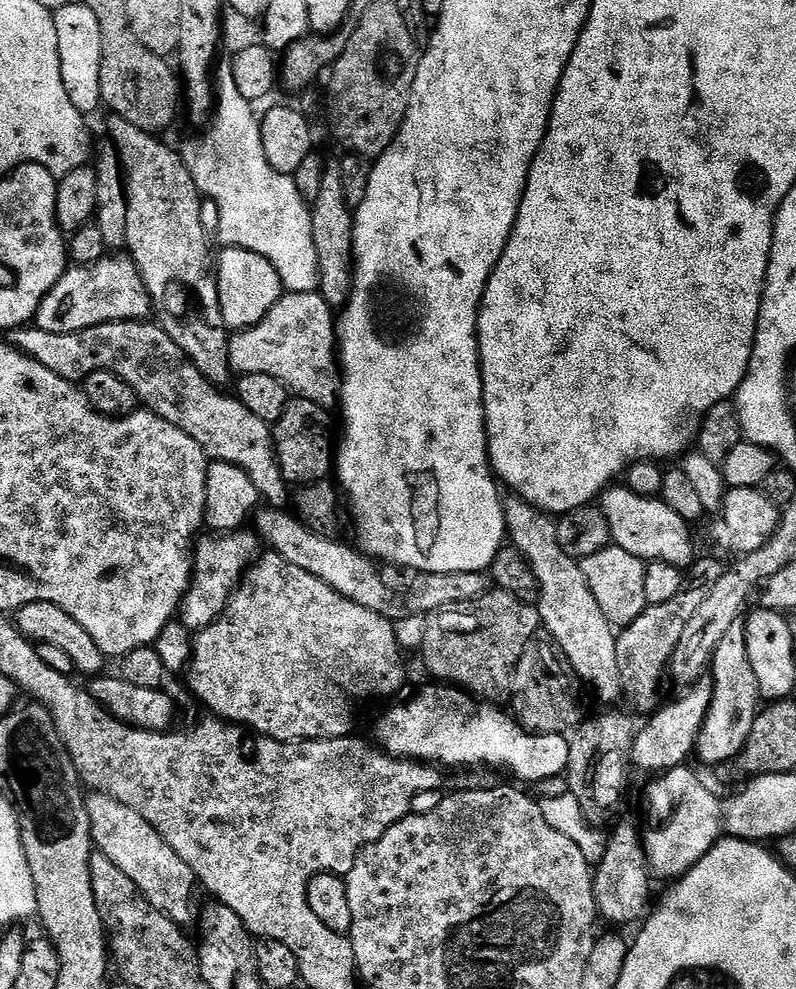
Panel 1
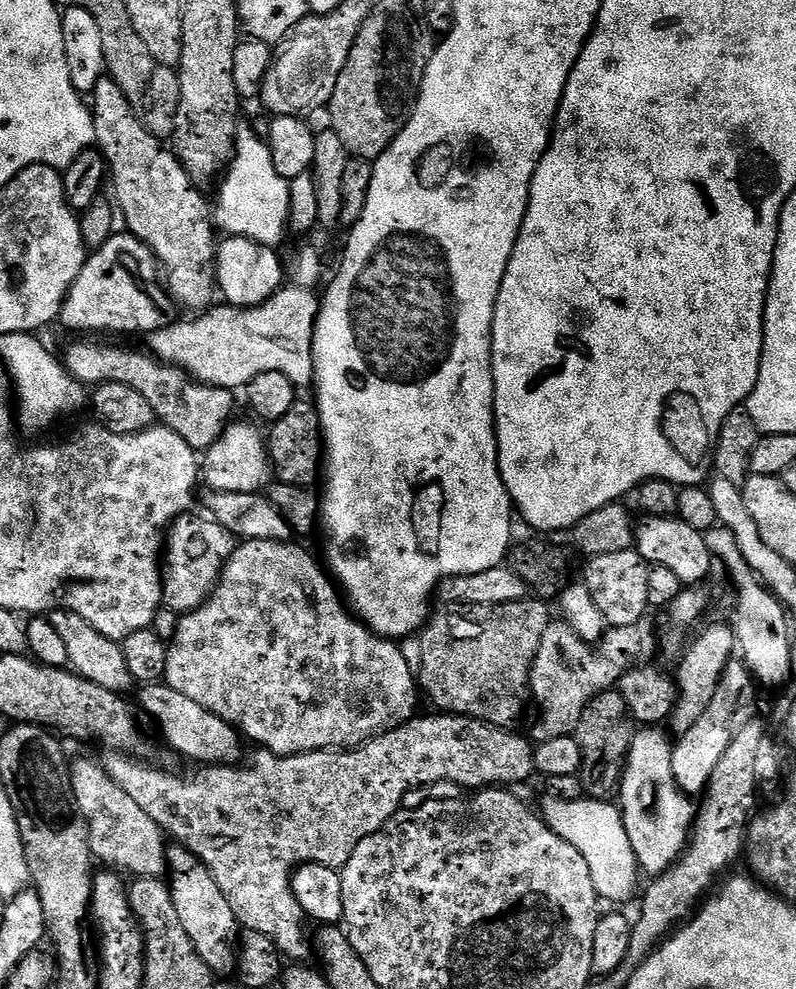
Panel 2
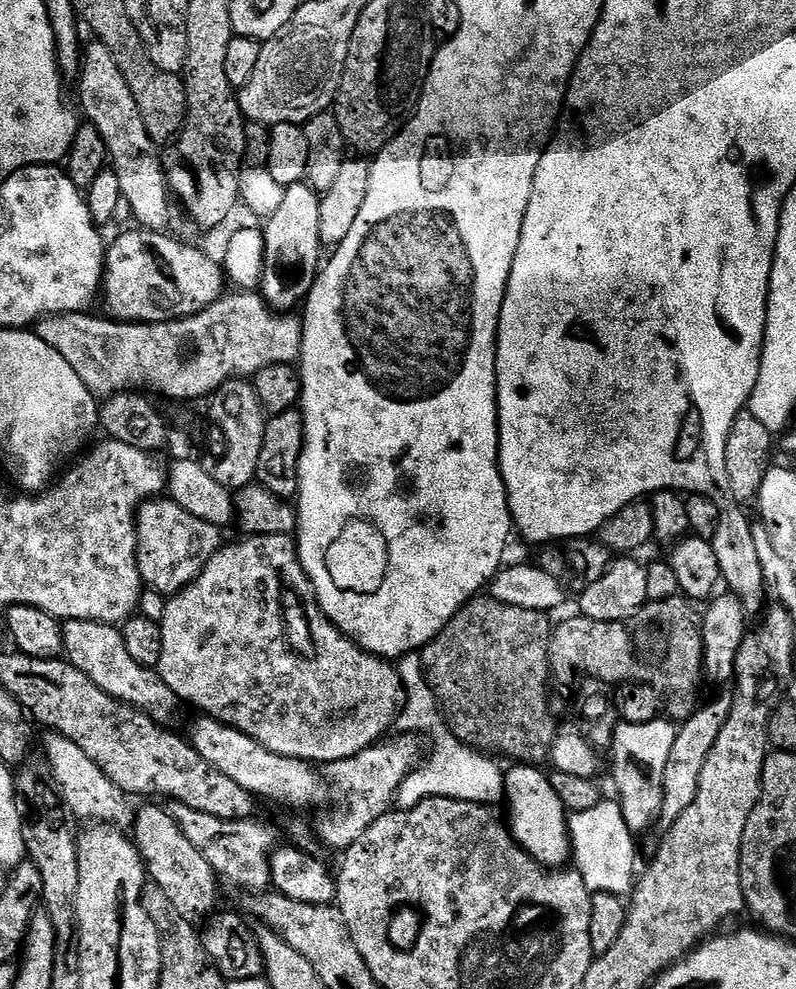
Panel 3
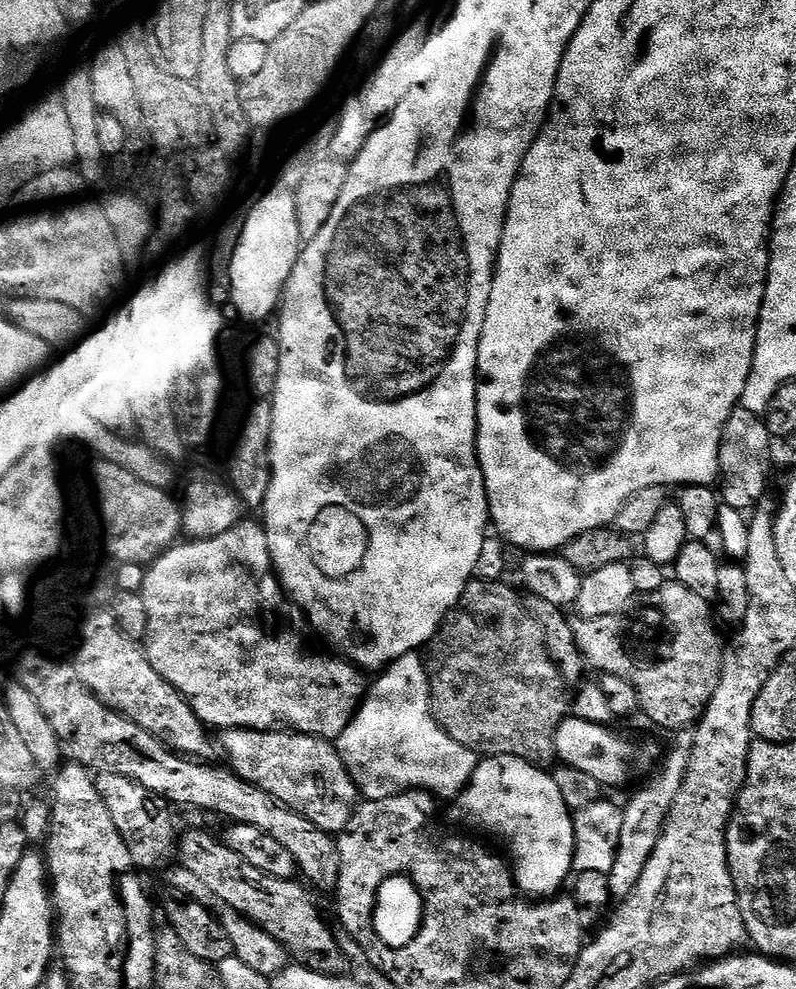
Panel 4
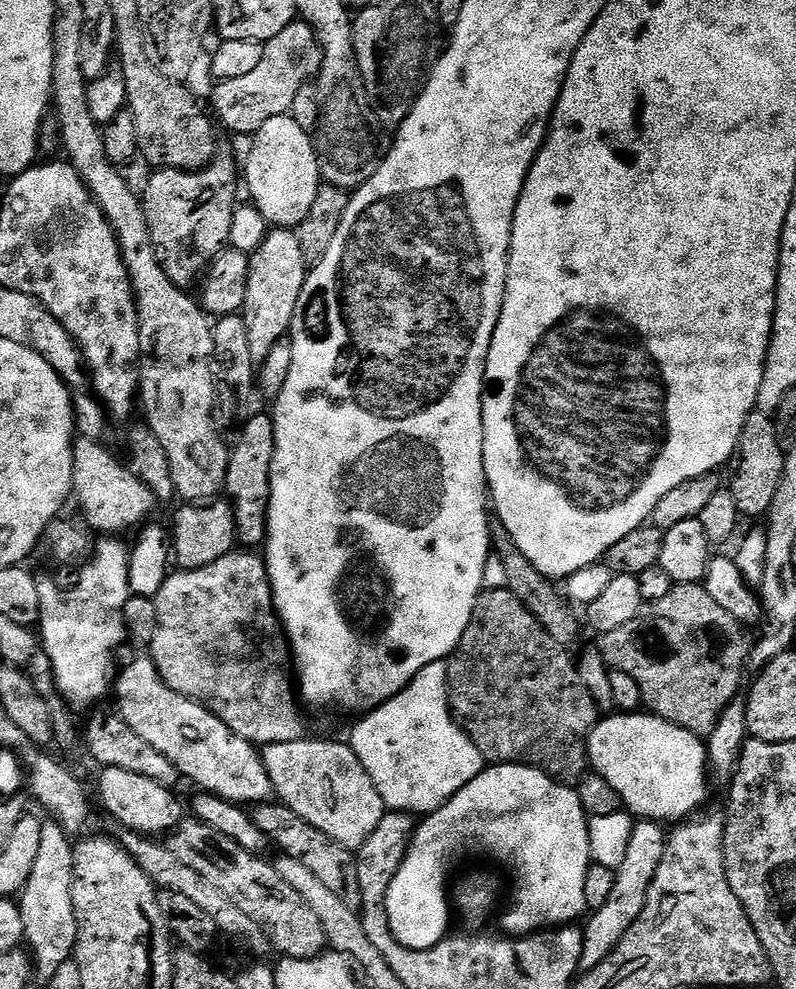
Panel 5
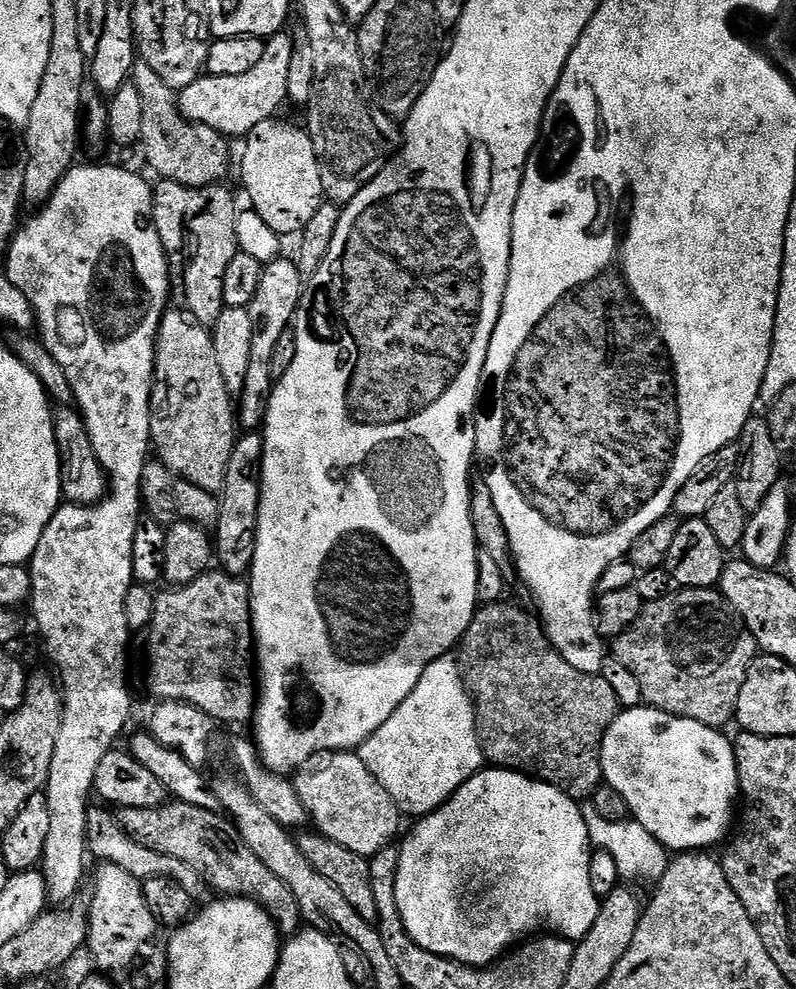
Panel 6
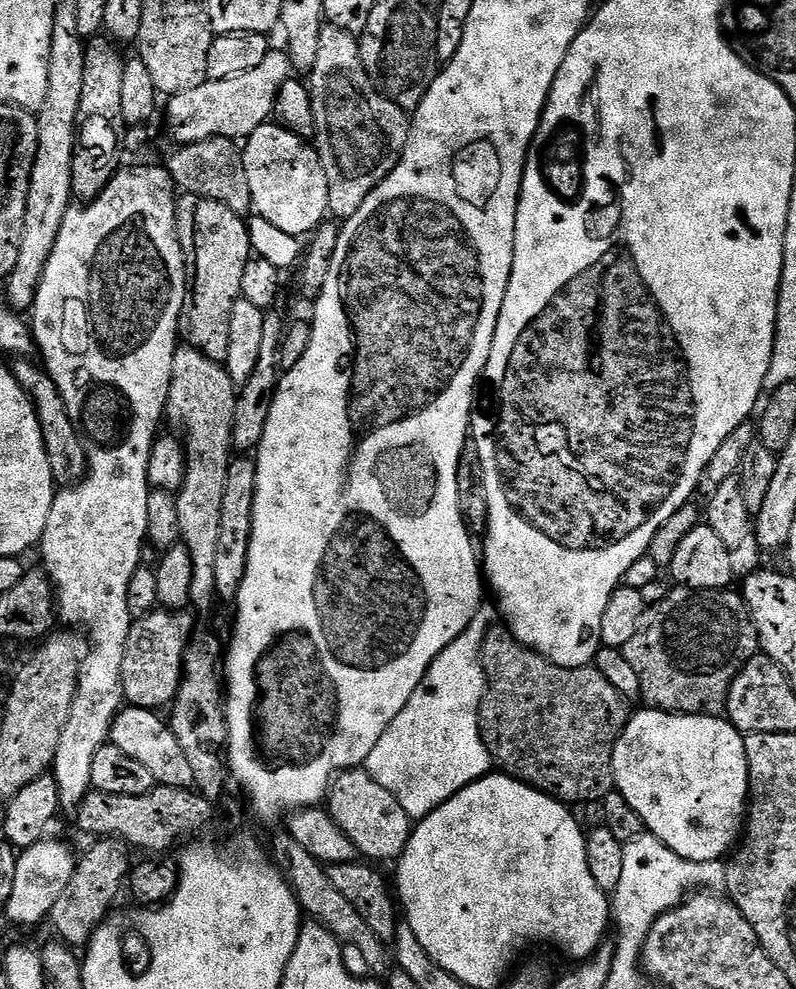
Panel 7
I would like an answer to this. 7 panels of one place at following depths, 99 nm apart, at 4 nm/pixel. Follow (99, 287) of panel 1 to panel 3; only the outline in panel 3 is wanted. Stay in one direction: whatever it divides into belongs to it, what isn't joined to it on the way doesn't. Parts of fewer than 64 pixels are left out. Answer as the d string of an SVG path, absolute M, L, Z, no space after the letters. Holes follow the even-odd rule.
M135 230L124 232L106 248L104 282L102 285L102 304L108 307L107 315L113 320L134 324L161 324L167 320L182 320L185 316L196 316L206 310L220 297L225 295L226 275L221 261L207 256L200 248L192 244L183 244L180 240L164 232Z

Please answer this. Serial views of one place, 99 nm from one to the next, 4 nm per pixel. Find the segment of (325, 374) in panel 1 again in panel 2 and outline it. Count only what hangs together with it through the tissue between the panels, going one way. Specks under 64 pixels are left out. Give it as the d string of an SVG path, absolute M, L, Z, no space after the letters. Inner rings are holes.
M284 286L279 291L273 293L268 300L262 302L260 305L252 307L231 307L213 306L203 314L197 315L195 318L188 318L192 320L177 319L175 322L160 328L156 332L147 333L146 344L147 351L151 352L158 360L165 360L167 364L173 364L176 368L181 368L183 372L188 373L194 380L199 380L201 384L209 384L215 388L230 388L233 390L243 389L245 384L250 382L250 378L258 378L258 374L286 374L286 378L290 378L290 382L294 382L297 389L304 390L304 387L311 385L316 378L316 362L315 362L315 334L316 334L316 319L320 313L321 297L317 295L311 288L301 288L299 286Z

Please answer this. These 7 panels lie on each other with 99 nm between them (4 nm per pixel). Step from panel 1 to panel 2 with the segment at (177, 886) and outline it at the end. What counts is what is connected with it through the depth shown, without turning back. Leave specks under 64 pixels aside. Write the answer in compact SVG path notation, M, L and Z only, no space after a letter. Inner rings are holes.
M80 760L71 765L72 789L76 799L76 809L88 827L88 837L92 847L92 855L101 865L112 870L119 870L132 878L161 879L168 872L168 848L166 833L110 778L103 763L92 760Z

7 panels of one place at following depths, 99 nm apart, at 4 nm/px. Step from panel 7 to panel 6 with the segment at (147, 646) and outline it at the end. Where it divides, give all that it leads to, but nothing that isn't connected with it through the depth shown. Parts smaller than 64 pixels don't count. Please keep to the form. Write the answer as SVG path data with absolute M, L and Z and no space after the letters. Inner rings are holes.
M209 570L200 575L194 582L190 582L181 588L169 587L168 592L162 590L156 592L154 602L154 618L146 629L148 636L148 688L156 695L157 701L180 700L183 704L193 704L202 709L207 716L224 724L244 724L253 719L256 714L256 702L258 699L258 680L254 675L254 637L252 635L252 589L247 579L238 576L229 576L223 570Z

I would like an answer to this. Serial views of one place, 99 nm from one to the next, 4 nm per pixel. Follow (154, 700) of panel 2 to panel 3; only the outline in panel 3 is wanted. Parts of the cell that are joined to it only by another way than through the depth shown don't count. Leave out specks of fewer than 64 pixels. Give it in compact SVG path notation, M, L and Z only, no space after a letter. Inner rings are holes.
M201 715L199 719L190 735L194 750L198 750L210 766L226 774L226 778L238 782L242 790L251 792L257 798L266 796L270 800L285 800L288 804L316 804L324 795L329 795L329 785L315 763L274 754L274 750L266 750L266 746L254 742L254 738L215 720L213 716Z

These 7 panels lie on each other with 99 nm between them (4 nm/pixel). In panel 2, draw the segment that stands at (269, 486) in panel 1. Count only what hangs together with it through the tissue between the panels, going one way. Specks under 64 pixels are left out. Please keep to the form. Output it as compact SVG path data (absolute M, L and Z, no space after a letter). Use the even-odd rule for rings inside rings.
M80 338L77 344L68 348L68 353L62 356L62 363L68 369L68 373L74 377L79 384L85 386L99 386L110 382L122 382L122 386L130 386L150 402L154 409L157 421L163 427L174 430L180 438L185 439L190 447L197 450L207 450L212 444L218 442L220 435L233 419L232 411L236 408L236 400L233 389L215 388L209 384L201 384L199 380L192 379L188 373L173 364L167 364L165 360L158 360L151 352L136 348L123 348L120 344L103 344L100 338Z

